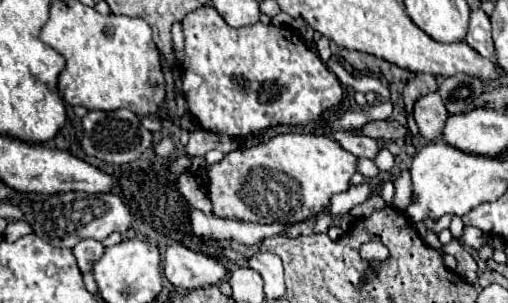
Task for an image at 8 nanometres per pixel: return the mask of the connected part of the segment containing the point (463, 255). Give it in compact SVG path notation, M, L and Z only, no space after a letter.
M453 240L447 246L443 246L443 252L455 256L455 260L457 260L457 270L455 272L459 276L463 276L469 284L477 282L477 262L473 260L473 256L457 240Z

